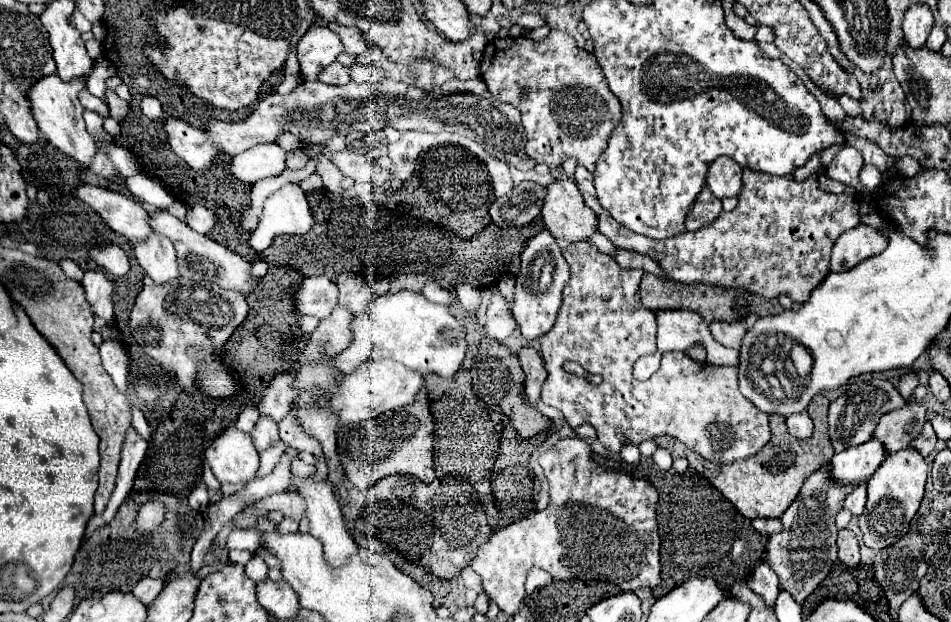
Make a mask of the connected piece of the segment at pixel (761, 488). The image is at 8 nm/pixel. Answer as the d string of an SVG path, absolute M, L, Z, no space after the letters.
M820 392L816 394L816 398L812 398L807 408L807 413L814 423L814 433L812 438L806 440L798 440L792 438L786 430L786 422L784 416L770 416L770 428L772 428L772 438L770 444L766 448L762 448L758 452L758 456L748 458L748 460L740 460L736 464L712 464L708 460L704 460L700 454L688 450L684 444L680 444L674 438L662 436L656 440L656 444L660 448L670 450L672 458L686 458L690 462L690 468L696 470L698 474L702 474L706 480L710 480L710 484L720 490L724 494L724 498L728 498L742 516L746 518L782 518L782 514L786 512L788 504L792 504L792 500L798 496L804 480L820 470L832 456L834 456L834 448L830 444L830 436L828 436L828 404L830 400Z

